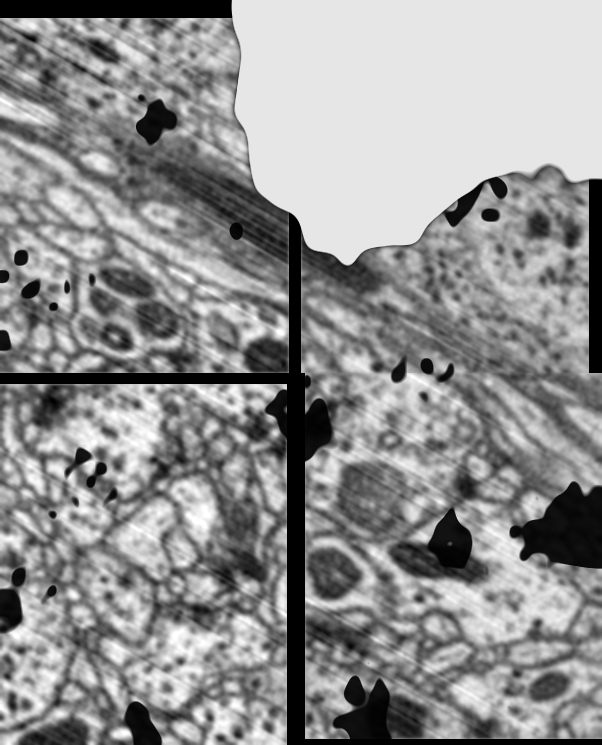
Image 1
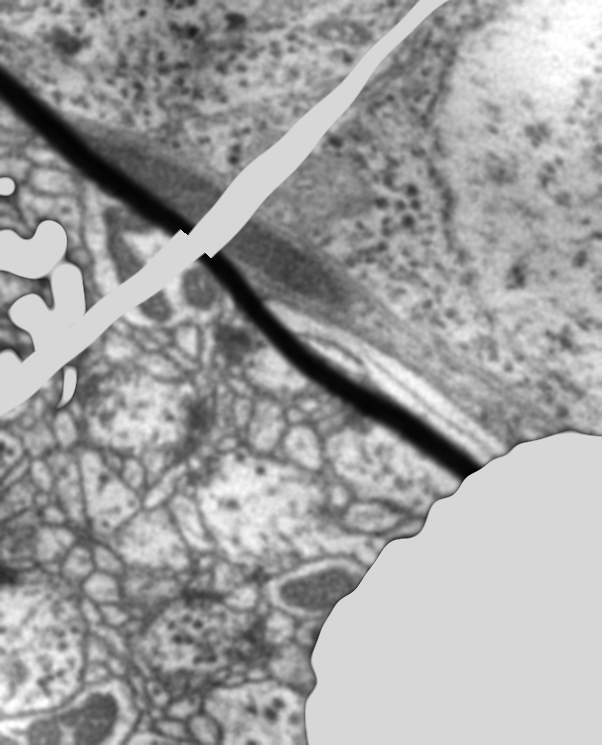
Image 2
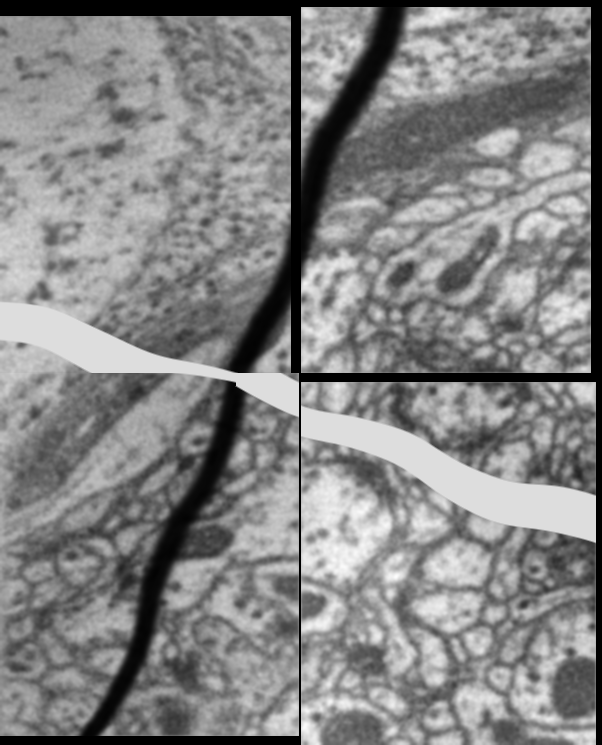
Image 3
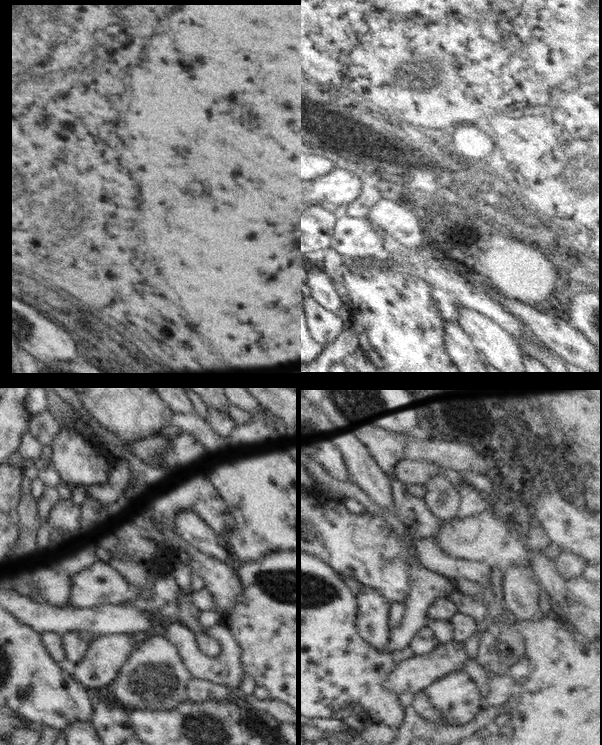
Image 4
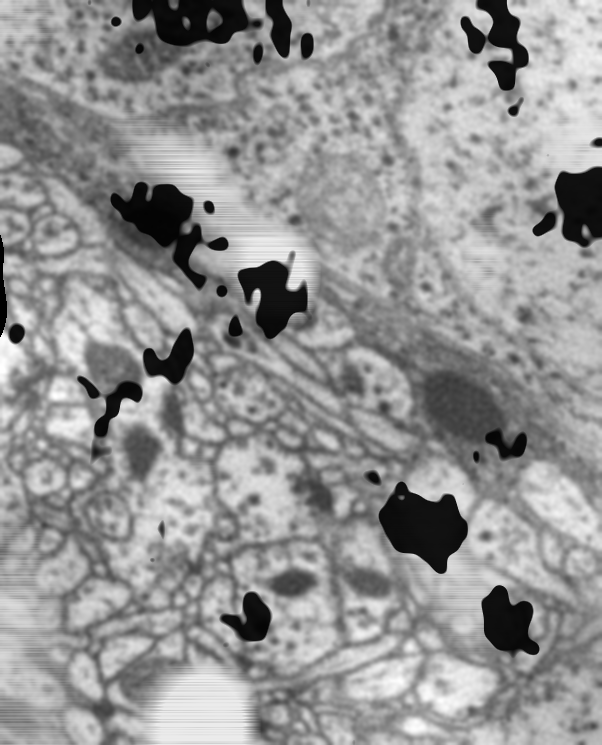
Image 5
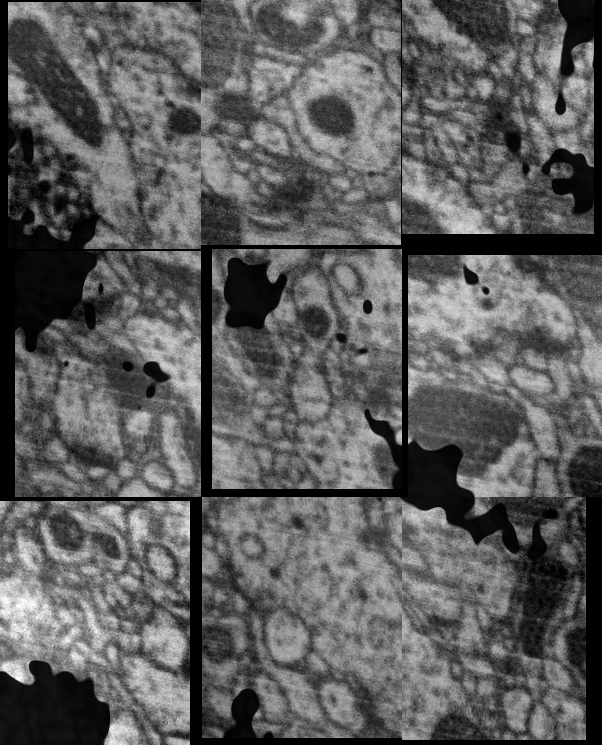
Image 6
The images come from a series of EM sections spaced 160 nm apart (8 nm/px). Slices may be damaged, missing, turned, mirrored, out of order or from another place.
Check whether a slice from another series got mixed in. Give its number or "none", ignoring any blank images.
6

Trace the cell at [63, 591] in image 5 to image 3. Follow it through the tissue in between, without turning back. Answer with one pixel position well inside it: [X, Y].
[461, 563]

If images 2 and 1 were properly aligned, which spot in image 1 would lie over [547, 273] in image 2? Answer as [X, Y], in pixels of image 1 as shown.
[531, 245]

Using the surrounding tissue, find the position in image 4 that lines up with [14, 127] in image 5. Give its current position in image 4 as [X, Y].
[314, 132]

